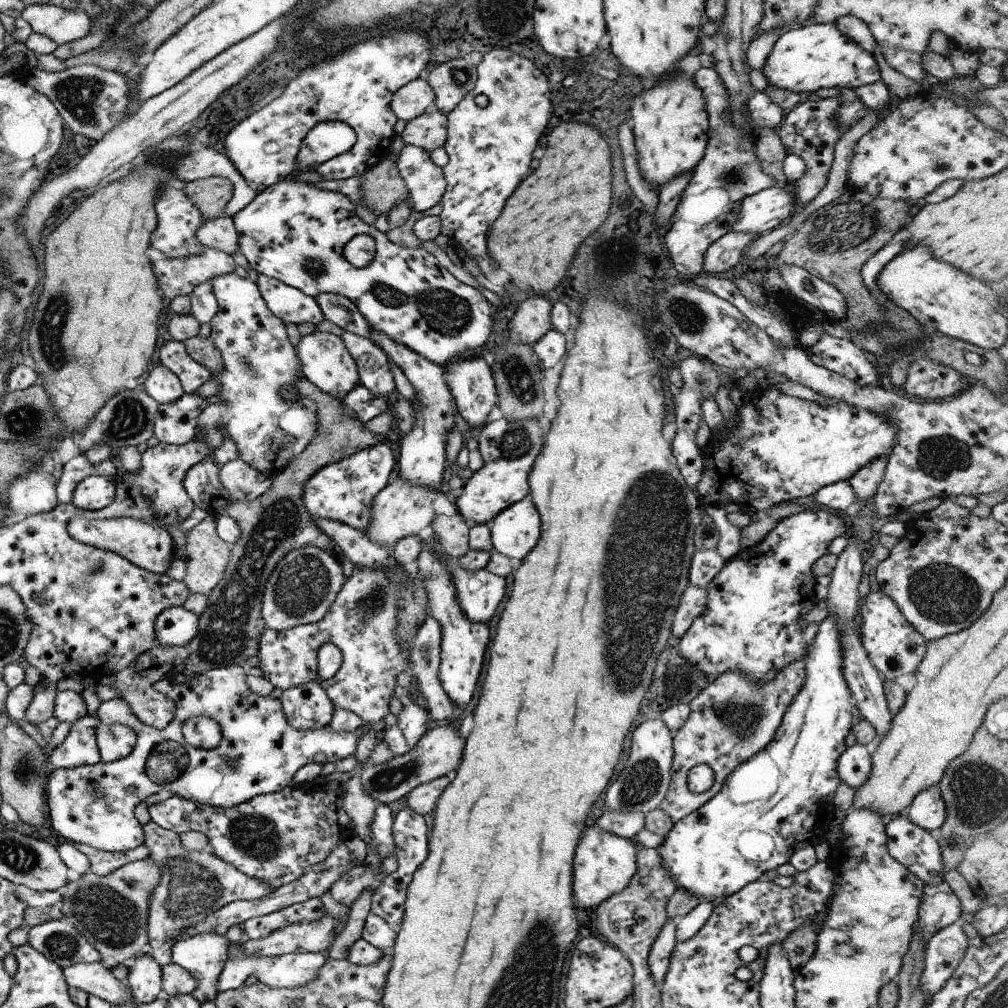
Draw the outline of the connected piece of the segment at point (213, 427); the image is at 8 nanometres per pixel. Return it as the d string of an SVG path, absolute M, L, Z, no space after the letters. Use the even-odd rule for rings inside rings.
M234 271L212 278L210 284L214 288L219 308L210 322L212 327L210 338L214 346L220 350L223 360L222 372L213 372L211 377L220 384L217 395L222 398L222 402L202 409L198 418L196 438L202 439L210 450L217 449L224 442L218 428L224 426L226 438L232 438L232 442L238 448L240 459L264 474L275 476L304 452L304 448L314 440L318 432L318 416L315 408L296 388L296 380L300 380L302 376L296 347L288 339L285 322L274 316L266 306L257 283L238 276ZM284 386L288 386L296 396L284 400L280 394Z

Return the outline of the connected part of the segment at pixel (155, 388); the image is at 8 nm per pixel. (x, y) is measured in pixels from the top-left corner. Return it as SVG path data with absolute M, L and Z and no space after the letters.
M159 364L148 374L142 388L159 404L176 402L185 393L180 378L170 368Z

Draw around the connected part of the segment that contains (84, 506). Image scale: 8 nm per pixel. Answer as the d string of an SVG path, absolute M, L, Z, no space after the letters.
M90 475L78 482L71 504L85 511L96 512L114 502L116 496L116 476Z

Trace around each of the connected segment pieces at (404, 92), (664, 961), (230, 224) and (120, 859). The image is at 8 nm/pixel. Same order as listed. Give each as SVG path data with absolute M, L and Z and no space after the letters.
M422 76L401 86L394 93L390 108L398 119L409 123L424 113L432 102L435 102L434 90Z
M667 919L662 932L656 938L656 942L652 944L652 950L650 950L647 958L652 980L658 986L664 982L664 976L668 974L670 957L677 943L676 926L677 924L674 924L674 920Z
M232 217L207 221L198 229L197 238L205 247L222 250L228 256L233 256L239 248L238 232Z
M74 842L74 846L77 846L78 850L90 861L88 870L98 874L98 876L106 876L106 874L118 870L126 863L143 861L150 856L148 848L144 845L132 850L122 851L121 853L98 850L98 848L80 844L80 842Z

